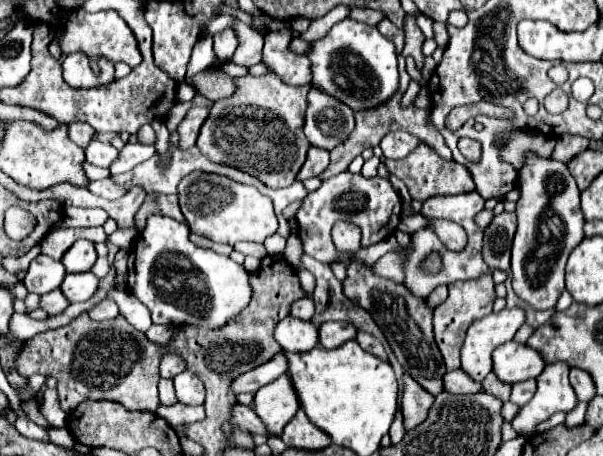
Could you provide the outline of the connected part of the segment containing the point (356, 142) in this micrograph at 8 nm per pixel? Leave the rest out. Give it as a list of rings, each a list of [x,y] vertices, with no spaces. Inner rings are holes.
[[[400,54],[398,55],[398,70],[400,75],[400,88],[398,88],[398,92],[390,98],[390,102],[386,100],[384,104],[380,104],[380,106],[376,106],[376,108],[366,108],[366,110],[356,112],[356,128],[352,130],[352,136],[348,136],[348,140],[340,142],[340,144],[330,152],[330,154],[332,154],[330,166],[318,176],[320,180],[328,180],[330,176],[336,176],[336,174],[344,172],[344,170],[348,168],[348,164],[350,164],[358,154],[362,154],[364,148],[378,146],[380,140],[382,140],[388,132],[394,132],[394,130],[406,130],[406,132],[418,136],[422,142],[426,142],[428,146],[432,146],[442,158],[452,160],[452,152],[450,152],[450,148],[446,146],[446,142],[444,142],[444,138],[440,136],[440,132],[436,130],[436,126],[430,122],[430,108],[416,108],[414,104],[410,104],[410,106],[404,108],[404,106],[400,104],[402,94],[406,92],[406,86],[408,86],[408,82],[410,82],[408,72],[406,72],[406,66],[404,66],[404,60],[400,58]]]

